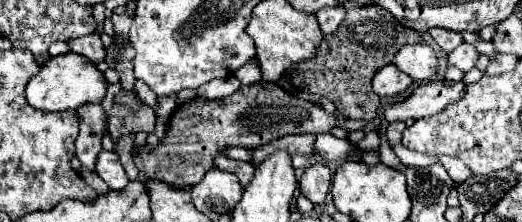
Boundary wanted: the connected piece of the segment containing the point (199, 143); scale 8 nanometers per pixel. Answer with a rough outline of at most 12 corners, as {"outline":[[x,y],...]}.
{"outline":[[277,83],[177,107],[147,179],[193,187],[223,147],[331,133],[347,117]]}

